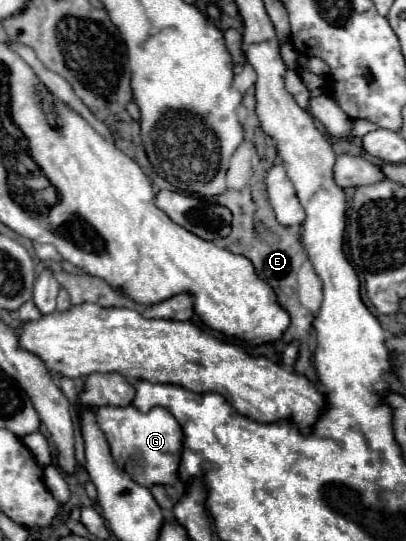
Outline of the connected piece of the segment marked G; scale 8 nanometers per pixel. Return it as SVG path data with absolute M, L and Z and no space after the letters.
M132 405L128 407L98 407L94 409L96 421L106 435L114 463L124 469L136 483L144 487L172 485L178 481L178 463L182 451L182 429L178 421L164 409L152 407L148 413L140 413Z

